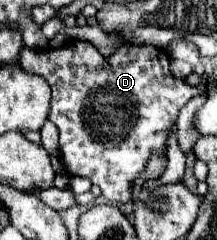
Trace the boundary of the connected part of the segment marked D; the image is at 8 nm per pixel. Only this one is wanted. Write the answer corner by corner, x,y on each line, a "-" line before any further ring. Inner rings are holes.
69,41
69,45
45,51
23,45
19,65
23,65
23,69
29,73
41,75
51,87
49,119
59,129
59,151
65,169
71,175
87,177
91,183
99,185
109,203
131,201
131,185
145,169
149,157
167,149
167,127
177,121
179,109
191,97
201,95
201,87
191,87
169,71
167,53
151,45
137,45
135,49
121,47
113,57
109,57
109,61
103,59
97,47
93,47
89,41

